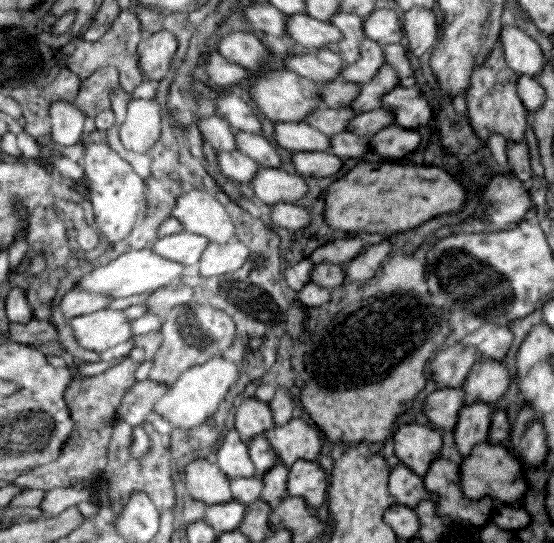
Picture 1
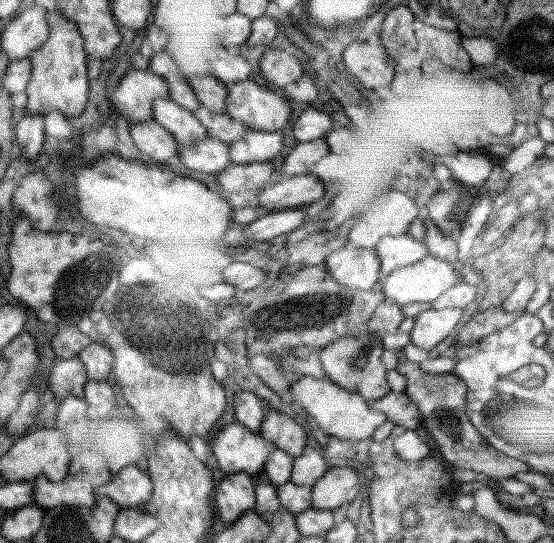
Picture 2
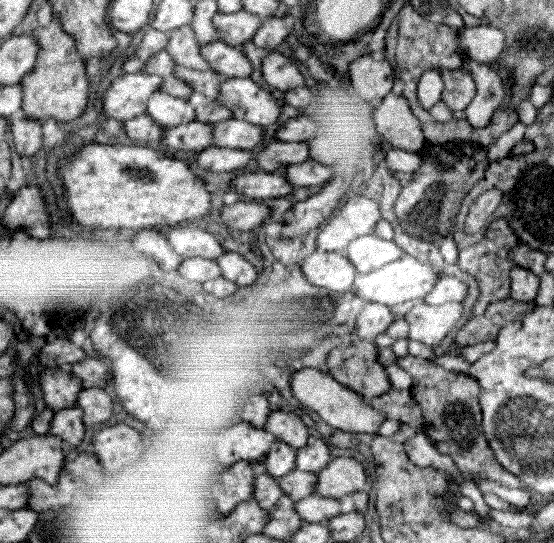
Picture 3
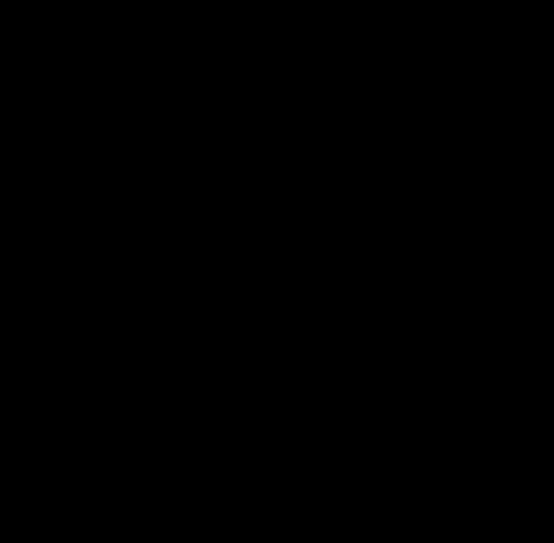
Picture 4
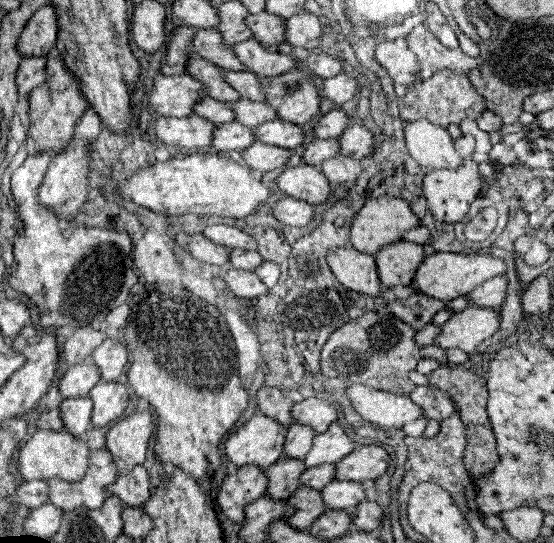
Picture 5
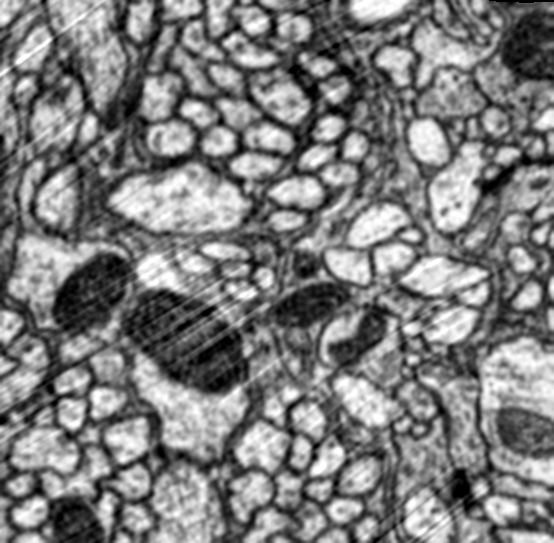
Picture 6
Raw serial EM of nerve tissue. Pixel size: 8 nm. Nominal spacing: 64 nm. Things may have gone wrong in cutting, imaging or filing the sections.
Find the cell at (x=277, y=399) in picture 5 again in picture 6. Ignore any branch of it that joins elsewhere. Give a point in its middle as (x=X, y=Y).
(x=272, y=408)

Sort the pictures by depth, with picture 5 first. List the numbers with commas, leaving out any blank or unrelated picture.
5, 6, 1, 2, 3

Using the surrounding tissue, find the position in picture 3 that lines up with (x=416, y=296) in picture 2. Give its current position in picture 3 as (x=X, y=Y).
(x=410, y=293)

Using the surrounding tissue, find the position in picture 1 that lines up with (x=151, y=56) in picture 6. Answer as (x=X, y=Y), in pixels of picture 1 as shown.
(x=403, y=73)

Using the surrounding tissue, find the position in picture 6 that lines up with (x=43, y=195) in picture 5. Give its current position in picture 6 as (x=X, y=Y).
(x=46, y=205)

